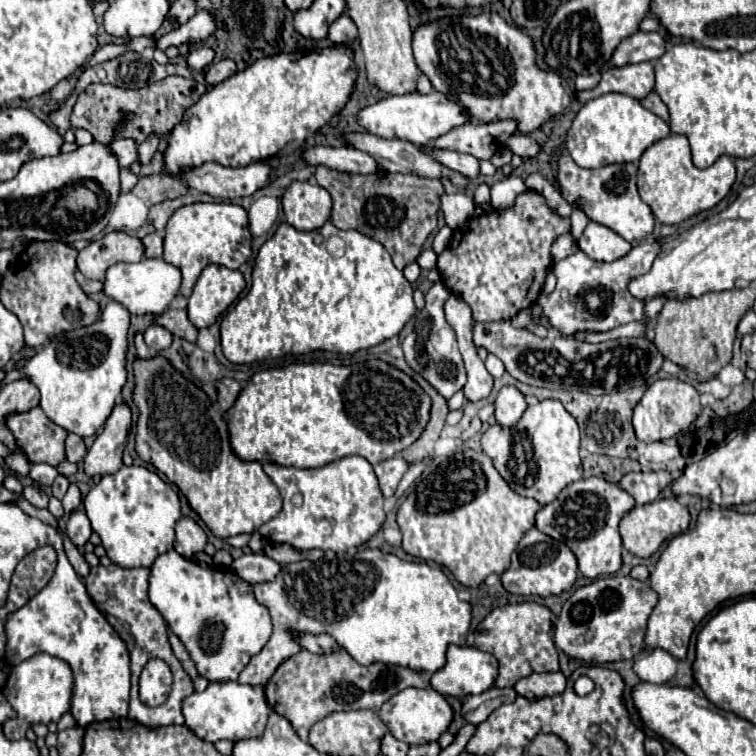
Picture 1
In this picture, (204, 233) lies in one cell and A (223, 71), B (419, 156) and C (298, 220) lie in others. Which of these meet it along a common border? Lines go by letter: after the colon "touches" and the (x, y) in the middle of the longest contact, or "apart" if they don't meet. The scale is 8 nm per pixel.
A: apart
B: apart
C: apart

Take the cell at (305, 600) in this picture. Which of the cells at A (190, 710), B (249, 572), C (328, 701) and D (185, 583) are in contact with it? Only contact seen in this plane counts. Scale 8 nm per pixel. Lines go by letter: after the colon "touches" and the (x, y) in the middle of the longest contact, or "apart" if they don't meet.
A: touches (249, 684)
B: touches (269, 581)
C: touches (382, 662)
D: touches (271, 633)

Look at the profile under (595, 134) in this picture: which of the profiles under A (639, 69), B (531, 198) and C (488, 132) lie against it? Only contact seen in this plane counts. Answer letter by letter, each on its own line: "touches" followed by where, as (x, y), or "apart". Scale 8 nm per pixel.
A: touches (613, 92)
B: apart
C: apart

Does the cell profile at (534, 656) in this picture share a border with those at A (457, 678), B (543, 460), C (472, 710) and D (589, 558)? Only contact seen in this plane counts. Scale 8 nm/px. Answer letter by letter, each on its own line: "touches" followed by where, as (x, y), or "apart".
A: touches (495, 658)
B: apart
C: touches (503, 687)
D: apart

